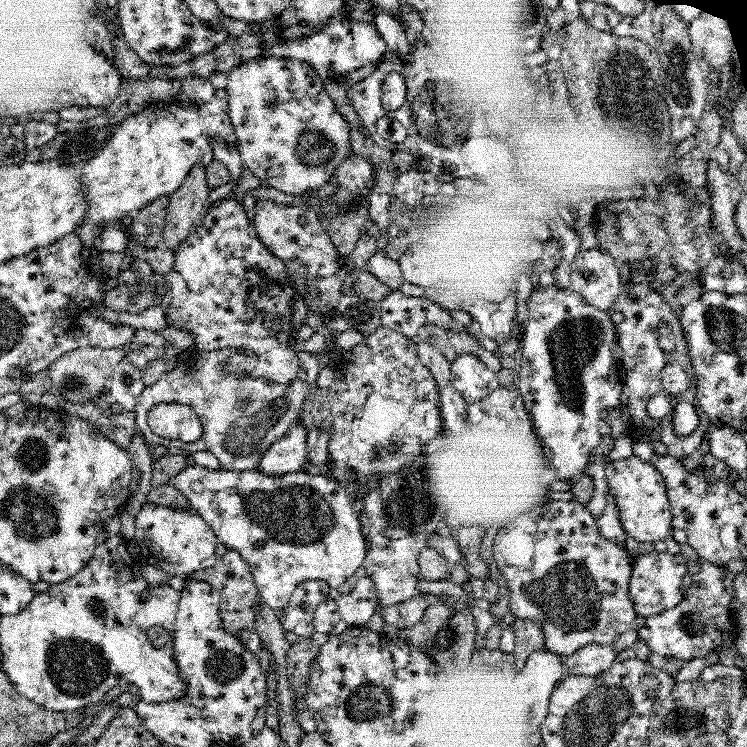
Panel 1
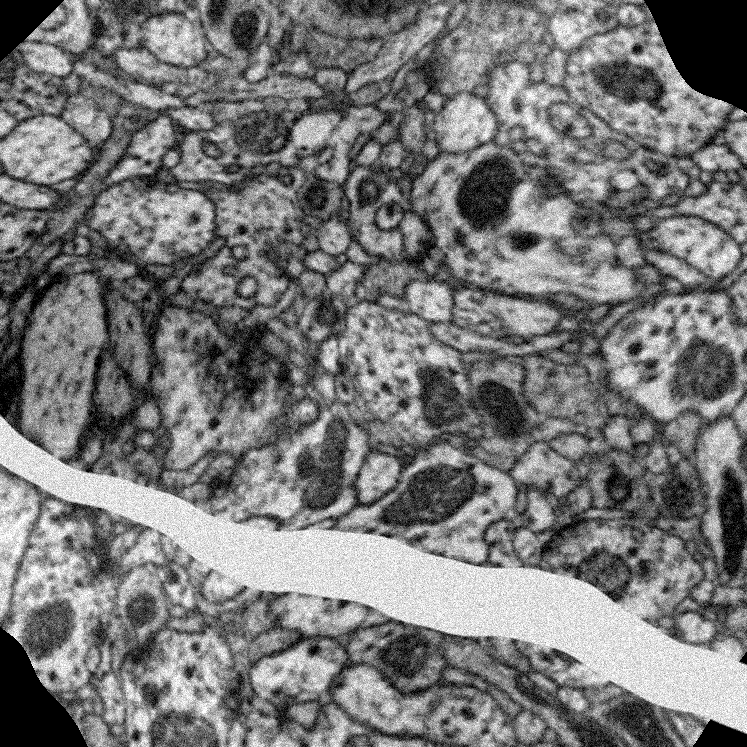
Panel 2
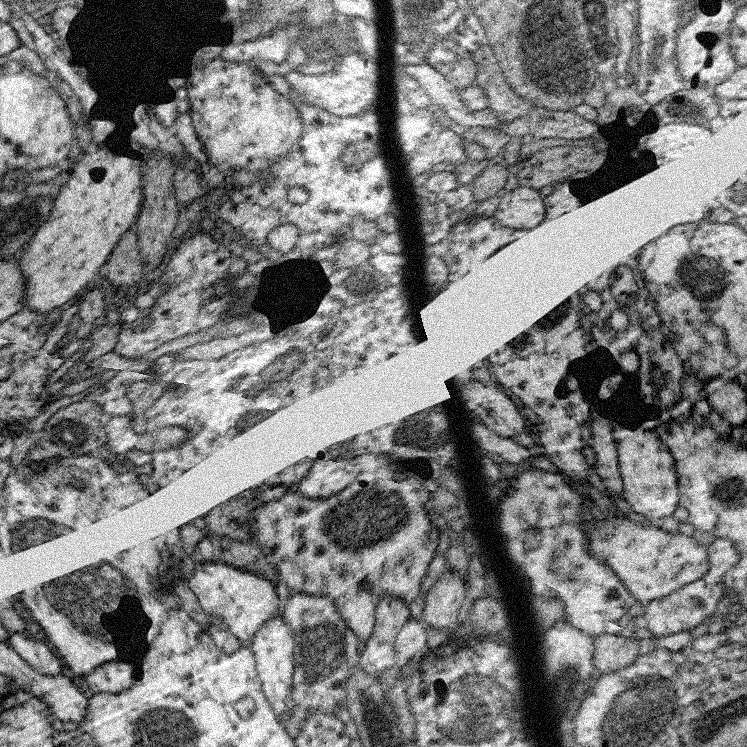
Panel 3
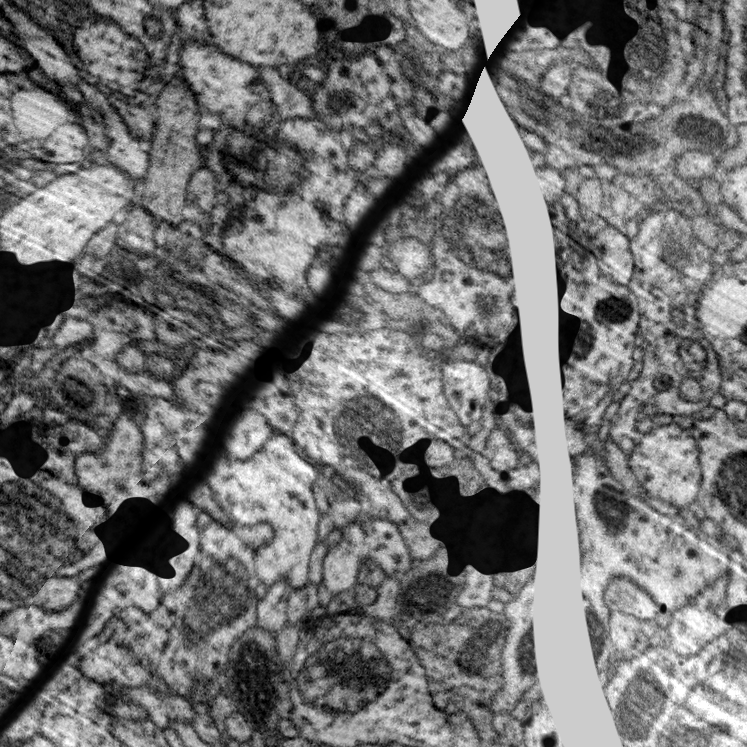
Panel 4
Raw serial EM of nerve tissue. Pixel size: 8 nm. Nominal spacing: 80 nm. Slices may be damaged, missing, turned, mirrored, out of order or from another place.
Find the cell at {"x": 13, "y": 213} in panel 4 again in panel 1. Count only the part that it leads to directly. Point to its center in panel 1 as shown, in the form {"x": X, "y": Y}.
{"x": 149, "y": 155}

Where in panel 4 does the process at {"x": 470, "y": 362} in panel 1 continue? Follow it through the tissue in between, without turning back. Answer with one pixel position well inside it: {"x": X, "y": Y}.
{"x": 466, "y": 386}

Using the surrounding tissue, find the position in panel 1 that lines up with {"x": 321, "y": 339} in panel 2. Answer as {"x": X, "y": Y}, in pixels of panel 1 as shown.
{"x": 337, "y": 331}

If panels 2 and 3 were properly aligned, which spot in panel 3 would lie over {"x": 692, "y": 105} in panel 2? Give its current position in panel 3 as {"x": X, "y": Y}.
{"x": 736, "y": 320}

